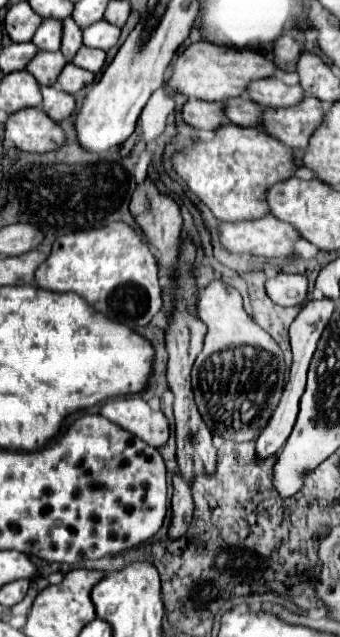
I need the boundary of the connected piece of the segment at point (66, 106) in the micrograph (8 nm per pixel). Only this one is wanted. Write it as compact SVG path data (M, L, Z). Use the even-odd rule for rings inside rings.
M43 86L41 88L43 94L43 112L55 120L61 122L63 118L73 116L75 112L75 98L63 90L57 90L55 86Z

